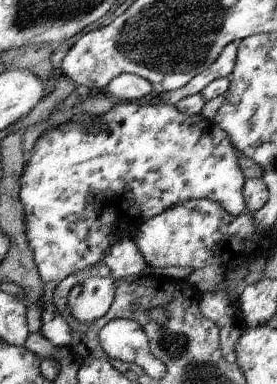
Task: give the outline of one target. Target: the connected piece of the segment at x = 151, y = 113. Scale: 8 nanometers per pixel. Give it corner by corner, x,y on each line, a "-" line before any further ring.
124,101
118,102
106,113
96,118
96,123
78,123
77,121
66,121
62,125
53,127
46,134
42,134
37,142
35,142
31,157
28,158
28,164
24,167
20,178
19,198
22,202
24,212
24,228
26,239
28,240
30,249
32,250
34,261
40,274
43,285
43,294
38,298
38,305
41,309
41,327
39,332
53,346
57,348
69,348
71,338
71,329
69,324
63,318
63,315
57,310
54,303
55,287
65,280
73,272
95,266
99,262
103,263
106,253
113,247
118,240
129,238
130,229
137,230
145,220
157,216
160,212
167,211
174,204
182,203
189,199
211,199
217,201
228,213
238,215
239,213
249,211
245,206
245,193
243,183
247,179
243,168
240,164
239,151
236,150
235,144
232,143
231,136
227,134
214,119
209,120
202,114
195,116
187,116
186,113
179,112
176,106
166,105
160,102
156,105
137,104
137,102

